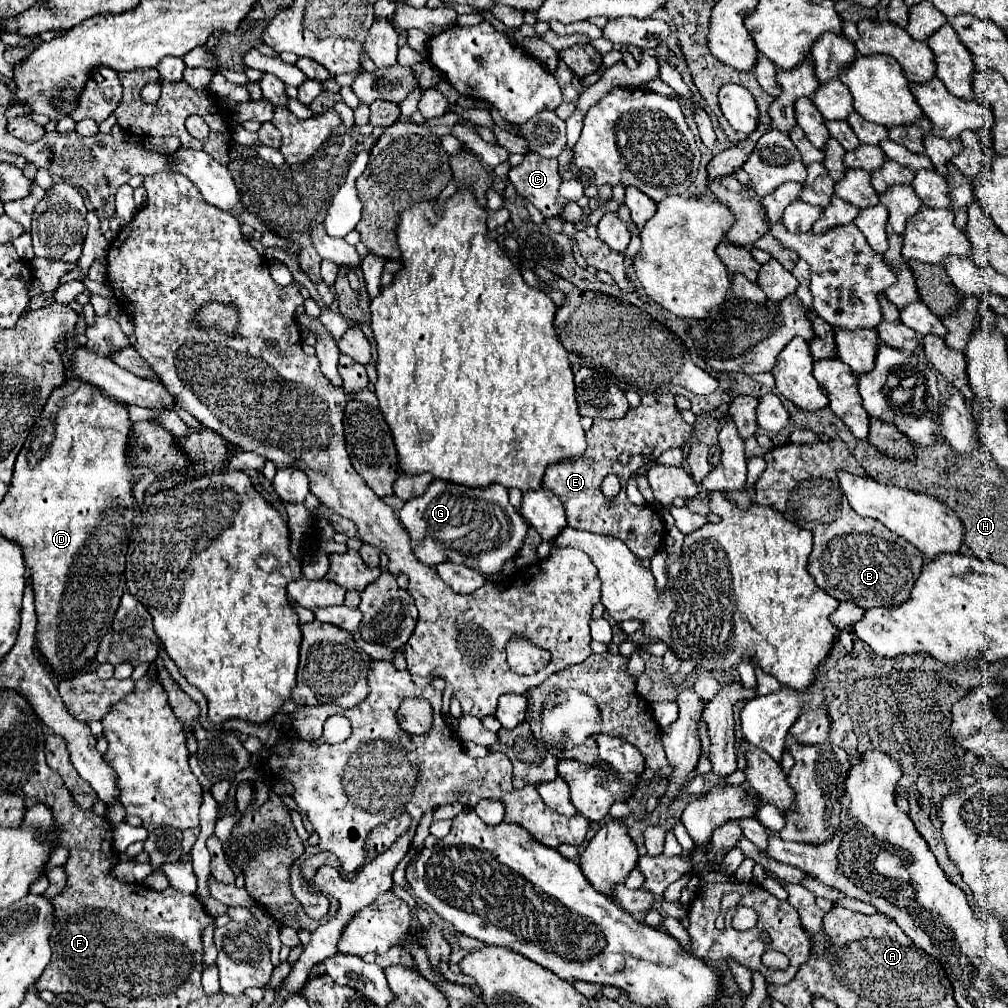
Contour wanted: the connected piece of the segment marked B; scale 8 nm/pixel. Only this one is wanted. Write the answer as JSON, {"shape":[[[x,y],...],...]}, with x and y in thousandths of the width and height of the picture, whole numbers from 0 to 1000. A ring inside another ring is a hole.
{"shape":[[[824,436],[820,439],[809,439],[809,441],[781,439],[775,443],[767,443],[757,453],[761,457],[761,465],[749,479],[749,497],[773,505],[779,511],[779,515],[807,529],[807,549],[803,551],[803,568],[809,574],[811,582],[814,582],[830,596],[846,596],[854,604],[890,602],[898,598],[916,563],[914,549],[898,535],[886,531],[872,517],[854,513],[842,503],[840,495],[834,491],[830,467],[842,467],[850,471],[860,471],[860,469],[850,459],[850,455],[842,449],[840,441],[832,436]]]}

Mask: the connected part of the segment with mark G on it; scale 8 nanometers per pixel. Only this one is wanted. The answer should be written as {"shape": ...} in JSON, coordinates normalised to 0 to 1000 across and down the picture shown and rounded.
{"shape":[[[430,475],[420,491],[400,501],[396,515],[408,531],[410,549],[418,559],[432,563],[439,557],[449,557],[469,563],[481,572],[497,568],[497,563],[517,545],[523,529],[521,515],[505,499],[503,485],[497,481],[467,485]]]}

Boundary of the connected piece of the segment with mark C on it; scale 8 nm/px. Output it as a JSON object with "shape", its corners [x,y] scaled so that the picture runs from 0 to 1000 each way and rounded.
{"shape":[[[524,151],[517,164],[507,166],[505,180],[511,189],[527,199],[541,215],[553,215],[563,203],[563,197],[555,193],[557,176],[554,168],[553,158]]]}

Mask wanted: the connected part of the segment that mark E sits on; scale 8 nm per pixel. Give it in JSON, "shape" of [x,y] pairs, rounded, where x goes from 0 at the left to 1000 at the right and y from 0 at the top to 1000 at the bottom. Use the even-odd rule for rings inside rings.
{"shape":[[[668,390],[638,392],[636,402],[630,406],[624,406],[620,414],[590,416],[586,426],[582,428],[582,439],[584,439],[582,447],[578,451],[574,451],[572,455],[561,455],[557,459],[545,461],[539,471],[539,483],[549,487],[557,495],[564,523],[612,533],[634,555],[646,555],[656,545],[662,525],[660,525],[660,519],[656,517],[654,509],[648,507],[644,501],[624,499],[624,495],[620,491],[622,471],[630,469],[638,459],[650,457],[660,445],[678,443],[682,439],[682,436],[686,434],[686,430],[688,430],[686,422],[682,422],[676,416],[676,412],[670,404]],[[640,443],[648,443],[648,449],[638,451]],[[618,447],[622,447],[626,451],[622,461],[618,461],[614,457],[614,451]],[[606,469],[614,471],[616,487],[608,497],[602,497],[600,491],[596,489],[596,479]]]}

